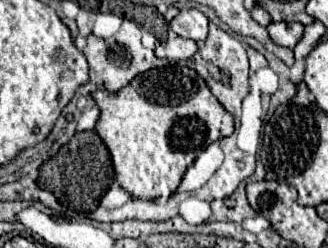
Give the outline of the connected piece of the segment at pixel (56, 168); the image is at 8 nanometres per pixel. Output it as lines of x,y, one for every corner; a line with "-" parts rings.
76,132
74,138
60,148
60,152
56,156
52,156
50,160
46,160
40,166
40,186
54,192
56,198
76,210
76,212
92,212
98,208
102,196
108,192
108,188
112,186
112,182
116,180
114,176
114,166
112,166
112,158
110,152
106,148
106,144
102,142
102,138
96,132

